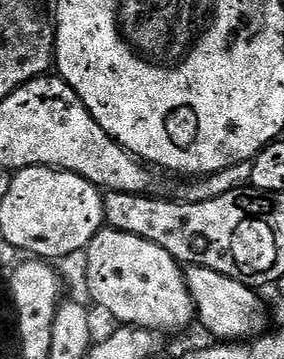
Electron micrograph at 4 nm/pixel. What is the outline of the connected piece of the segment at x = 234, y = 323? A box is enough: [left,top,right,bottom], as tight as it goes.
[186,265,268,343]

